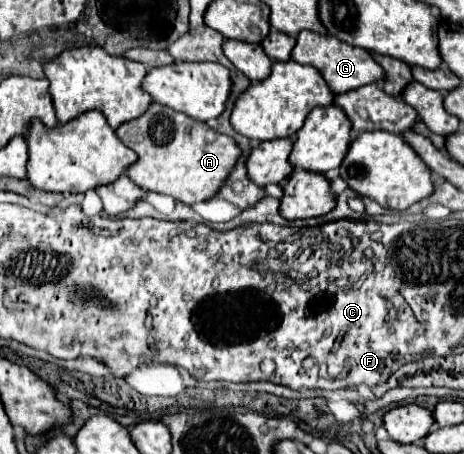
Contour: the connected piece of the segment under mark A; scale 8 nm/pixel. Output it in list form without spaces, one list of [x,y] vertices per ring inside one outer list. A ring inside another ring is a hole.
[[[152,103],[148,113],[120,125],[116,135],[138,155],[138,161],[128,167],[126,175],[146,191],[170,195],[186,205],[212,199],[242,155],[232,137],[160,103]]]

